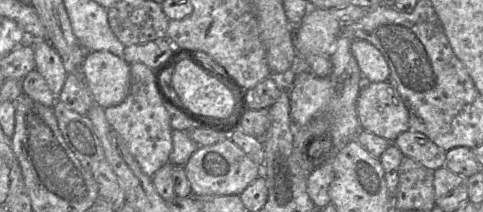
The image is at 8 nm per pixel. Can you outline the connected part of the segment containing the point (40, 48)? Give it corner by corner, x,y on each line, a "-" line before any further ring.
27,37
27,41
31,42
34,50
36,69
53,94
58,96
67,76
67,68
61,56
48,40
32,40

